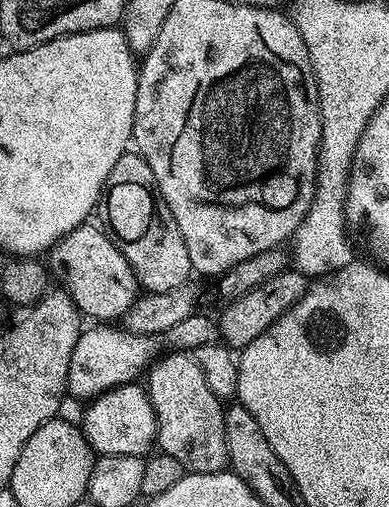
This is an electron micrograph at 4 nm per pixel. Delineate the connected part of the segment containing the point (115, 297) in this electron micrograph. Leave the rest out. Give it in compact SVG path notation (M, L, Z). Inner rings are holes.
M93 223L76 227L54 244L49 257L49 264L62 272L61 284L76 303L78 312L87 318L95 317L95 322L114 323L125 318L140 296L138 276L105 228L97 229Z

